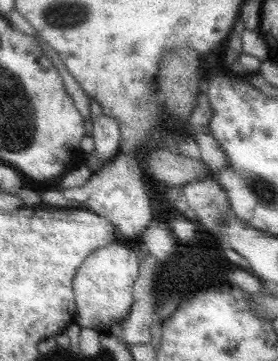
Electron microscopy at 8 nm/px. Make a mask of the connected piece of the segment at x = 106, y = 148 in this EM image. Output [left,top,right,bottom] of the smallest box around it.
[92,114,121,170]

